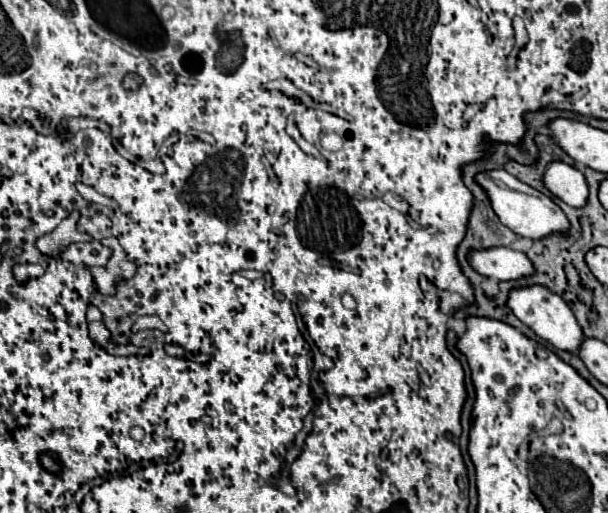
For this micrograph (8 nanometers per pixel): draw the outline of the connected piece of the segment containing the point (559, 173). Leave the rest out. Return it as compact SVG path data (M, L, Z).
M552 162L544 174L546 188L574 208L582 208L588 202L588 184L582 170L564 162Z

